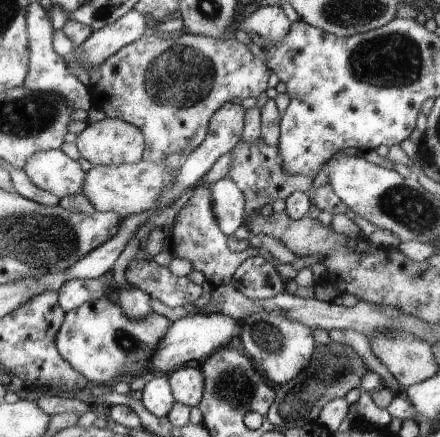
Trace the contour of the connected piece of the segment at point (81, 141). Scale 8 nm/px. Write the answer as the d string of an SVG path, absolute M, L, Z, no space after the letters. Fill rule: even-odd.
M103 116L97 123L89 123L75 140L76 148L82 158L85 158L93 166L115 167L123 164L137 163L142 160L146 137L143 131L136 125L127 121Z

